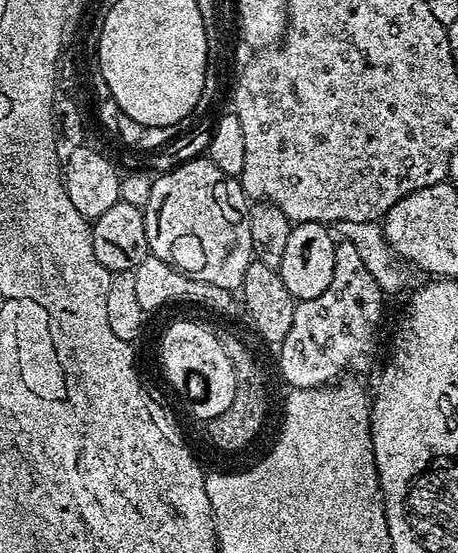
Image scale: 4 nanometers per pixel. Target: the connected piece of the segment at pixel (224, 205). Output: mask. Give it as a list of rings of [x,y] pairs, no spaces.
[[[199,156],[192,158],[190,161],[177,166],[175,170],[159,173],[152,184],[152,196],[144,208],[144,213],[146,215],[146,235],[148,236],[148,244],[150,245],[150,254],[153,255],[153,257],[170,263],[175,270],[181,270],[182,273],[188,275],[189,278],[204,280],[208,284],[216,284],[216,288],[224,288],[231,292],[237,291],[242,285],[244,272],[248,268],[248,264],[254,258],[254,253],[252,252],[252,236],[248,236],[247,209],[248,199],[246,193],[242,190],[241,181],[233,174],[220,172],[220,168],[216,168],[216,164],[212,164],[209,157]]]

